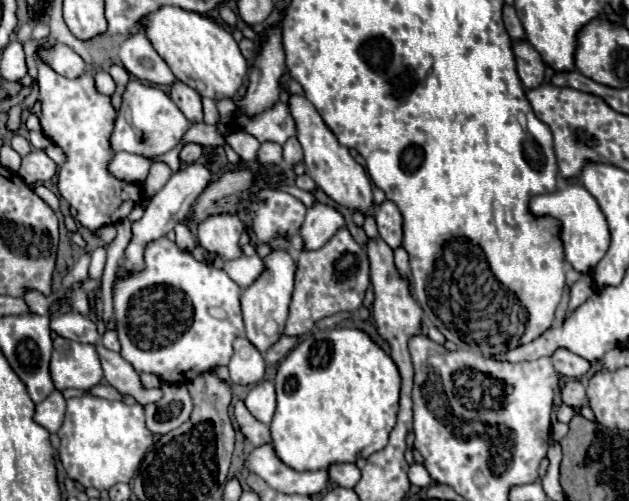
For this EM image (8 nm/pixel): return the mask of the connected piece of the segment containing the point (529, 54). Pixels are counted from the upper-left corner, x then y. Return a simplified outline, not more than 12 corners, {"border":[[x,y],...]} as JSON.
{"border":[[524,40],[514,44],[516,70],[526,90],[544,82],[540,54]]}

